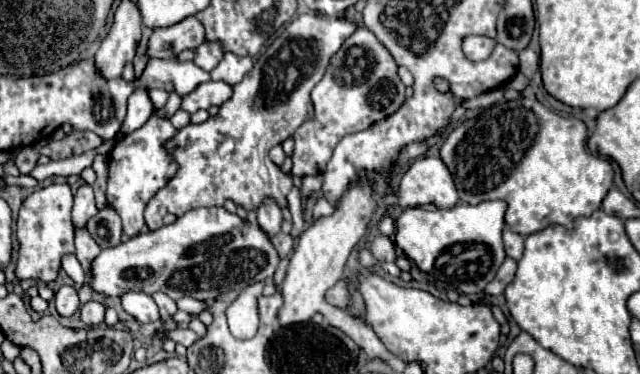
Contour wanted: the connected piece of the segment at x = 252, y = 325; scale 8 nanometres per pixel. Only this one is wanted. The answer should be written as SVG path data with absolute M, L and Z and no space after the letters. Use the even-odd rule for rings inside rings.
M257 283L257 285L245 287L239 293L239 297L235 299L235 303L229 305L229 309L225 311L227 323L229 323L229 331L237 339L251 339L257 333L257 329L259 329L257 299L261 295L263 285L265 283Z

